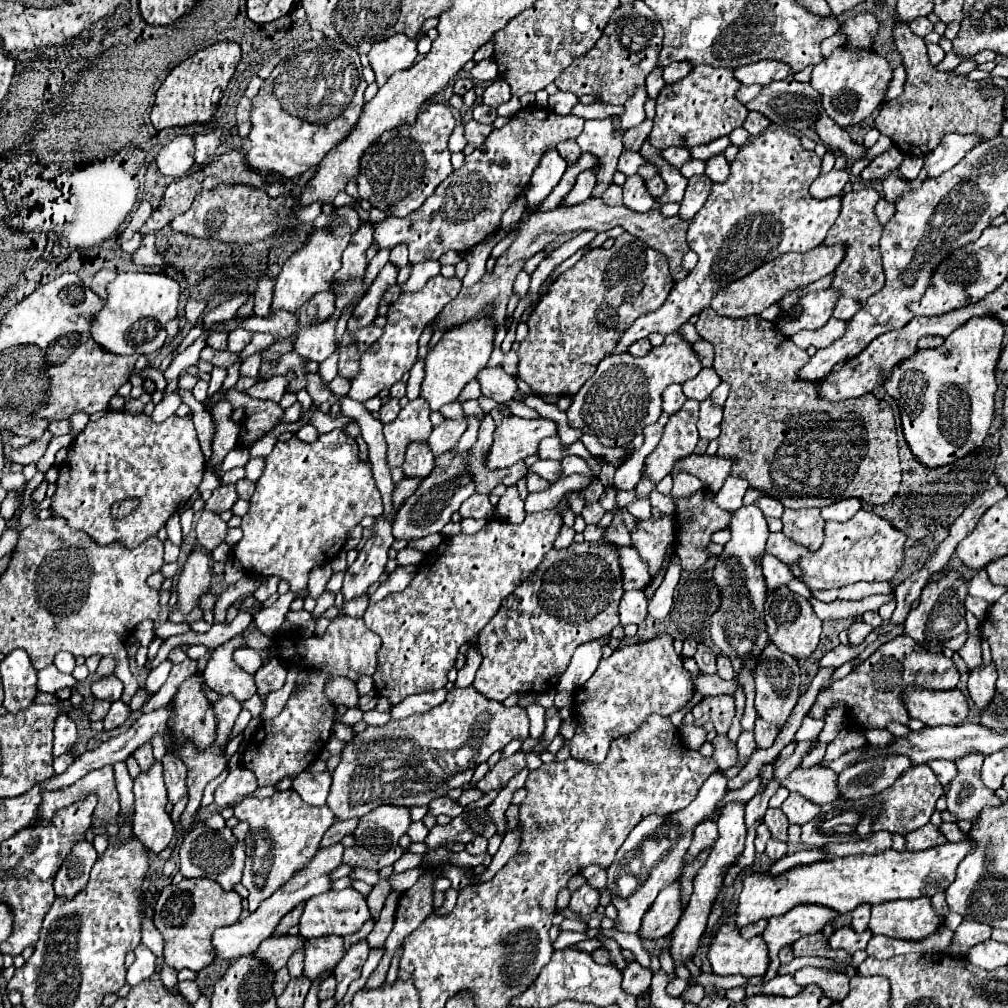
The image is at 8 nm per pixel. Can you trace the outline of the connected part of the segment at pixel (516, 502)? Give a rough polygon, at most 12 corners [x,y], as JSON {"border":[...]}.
{"border":[[517,485],[507,487],[497,511],[503,521],[521,523],[527,513]]}

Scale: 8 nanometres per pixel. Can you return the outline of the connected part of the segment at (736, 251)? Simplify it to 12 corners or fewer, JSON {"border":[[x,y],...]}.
{"border":[[795,133],[741,145],[689,223],[697,267],[613,353],[669,335],[721,287],[821,245],[841,195]]}

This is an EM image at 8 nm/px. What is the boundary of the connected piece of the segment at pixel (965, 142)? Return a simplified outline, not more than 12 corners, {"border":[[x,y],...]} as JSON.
{"border":[[949,133],[925,157],[927,173],[955,167],[985,137]]}

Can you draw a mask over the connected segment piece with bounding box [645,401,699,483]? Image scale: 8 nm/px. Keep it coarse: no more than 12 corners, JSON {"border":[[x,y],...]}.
{"border":[[697,401],[673,413],[663,439],[645,459],[645,475],[659,483],[677,459],[693,453]]}

